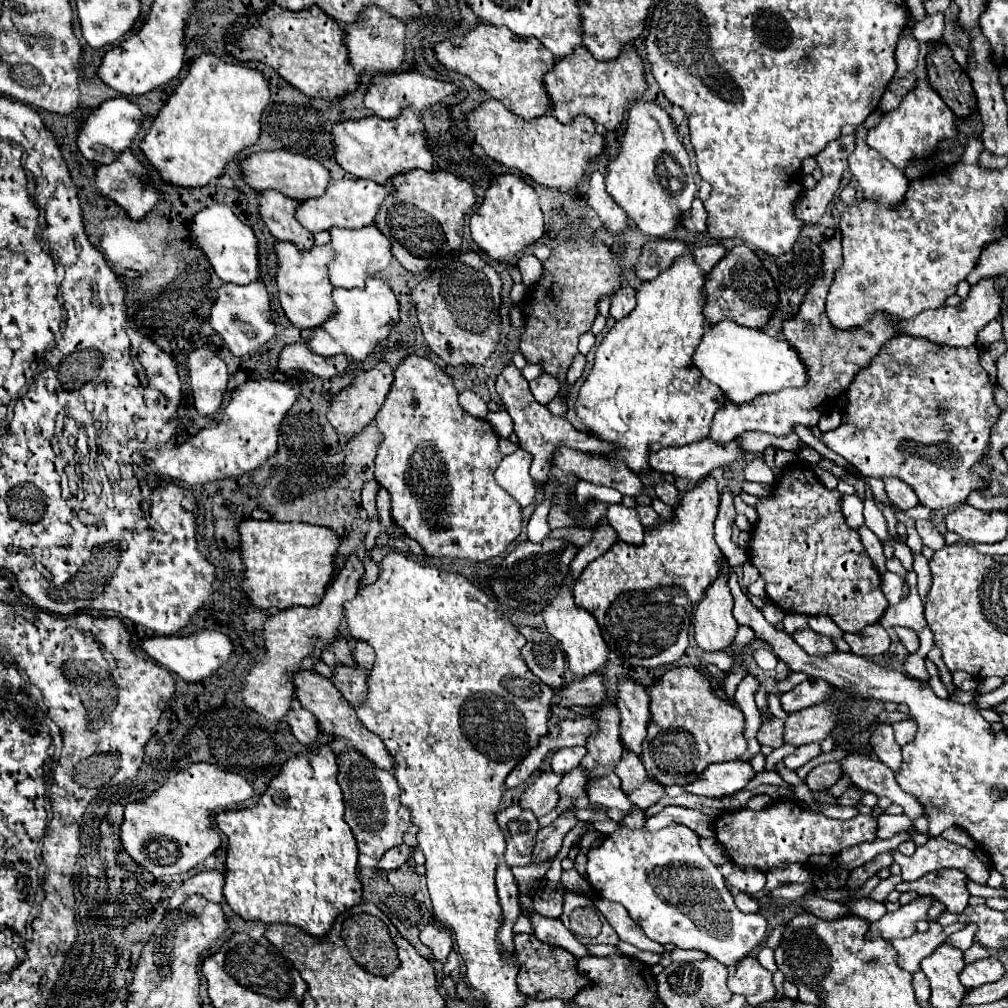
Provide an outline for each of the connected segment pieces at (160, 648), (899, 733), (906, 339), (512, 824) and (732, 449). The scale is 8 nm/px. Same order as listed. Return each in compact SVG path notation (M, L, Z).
M203 630L191 636L155 636L155 638L143 640L141 646L163 668L175 672L187 682L201 682L205 678L211 678L219 670L219 666L223 666L231 658L235 650L231 638L215 630Z
M899 720L899 722L893 724L893 730L895 730L895 740L901 746L905 746L905 744L909 744L915 738L917 724L913 720Z
M895 334L879 348L869 366L857 372L847 394L849 406L845 408L841 426L825 432L821 440L863 476L881 480L899 478L909 484L919 502L931 510L955 508L965 502L973 490L989 488L989 480L971 468L987 456L991 426L997 422L1001 410L995 404L987 370L979 362L977 346L953 348L927 342L927 338Z
M513 804L501 810L497 814L497 820L507 840L505 862L509 866L533 864L533 846L535 846L535 836L539 830L539 822L535 814L531 810L525 810Z
M709 438L703 442L693 442L681 448L665 448L651 454L651 468L659 472L669 472L679 478L687 478L691 482L701 482L715 468L725 468L733 464L733 460L743 458L743 450L729 442L727 446L715 446Z

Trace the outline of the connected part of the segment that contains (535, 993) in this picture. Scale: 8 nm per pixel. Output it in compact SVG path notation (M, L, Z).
M517 934L515 936L515 954L521 962L517 984L519 984L519 990L523 990L523 994L527 994L527 996L533 996L537 1000L559 998L565 1002L573 1002L577 992L591 986L591 980L587 976L583 976L581 972L577 972L577 958L571 952L567 952L563 948L547 946L543 942L539 942L539 938L535 938L535 934Z

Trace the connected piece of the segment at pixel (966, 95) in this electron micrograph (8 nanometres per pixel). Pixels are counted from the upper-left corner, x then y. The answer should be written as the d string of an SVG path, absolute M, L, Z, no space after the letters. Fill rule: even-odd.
M941 44L927 54L927 70L931 86L941 94L957 118L967 118L977 112L977 98L971 86L971 78L953 60L947 46Z

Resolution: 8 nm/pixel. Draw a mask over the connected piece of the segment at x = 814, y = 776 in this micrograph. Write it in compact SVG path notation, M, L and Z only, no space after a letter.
M827 762L821 766L815 766L809 776L805 778L809 790L817 790L821 786L833 786L841 778L841 764L839 762Z

